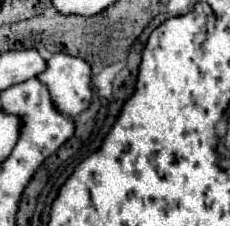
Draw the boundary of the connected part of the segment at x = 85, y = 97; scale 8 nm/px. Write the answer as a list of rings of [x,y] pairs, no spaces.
[[[55,53],[37,79],[49,89],[51,101],[59,113],[75,117],[89,107],[91,67],[87,61],[67,53]]]

